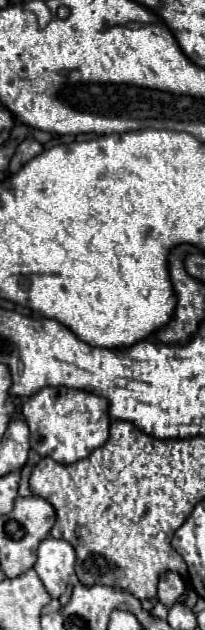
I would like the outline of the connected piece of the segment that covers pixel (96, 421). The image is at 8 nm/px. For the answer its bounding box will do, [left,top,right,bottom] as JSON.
[22,388,110,464]

